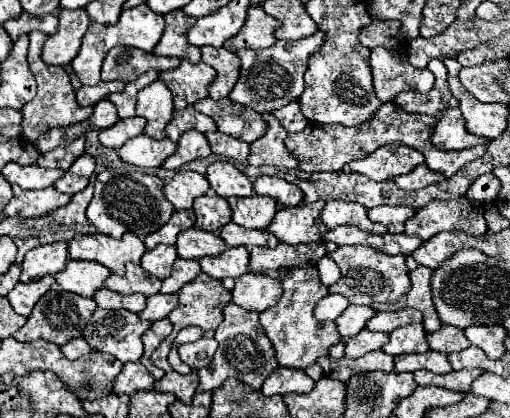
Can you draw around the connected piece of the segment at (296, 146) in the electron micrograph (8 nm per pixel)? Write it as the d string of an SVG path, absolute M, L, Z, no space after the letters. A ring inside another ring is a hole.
M385 102L381 104L381 108L375 112L375 116L371 120L367 120L361 126L353 126L353 128L345 128L339 124L313 124L309 122L307 128L299 134L289 134L285 138L285 146L291 154L295 154L299 158L299 168L305 172L339 172L343 170L345 164L351 164L353 160L361 160L365 156L369 156L371 152L375 152L377 148L385 146L385 144L405 144L409 148L419 150L425 156L425 164L431 172L439 172L445 178L453 176L453 172L461 170L465 164L469 164L471 160L477 160L487 146L475 146L469 150L459 150L459 152L447 152L447 150L439 150L431 144L431 136L433 136L433 128L437 124L437 118L433 116L425 116L425 114L409 114L401 108L397 108L393 102Z

